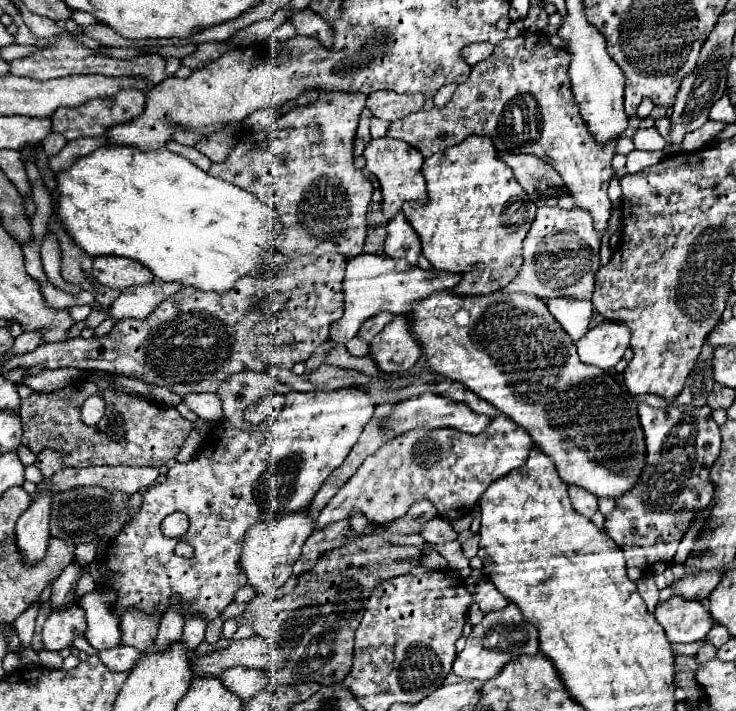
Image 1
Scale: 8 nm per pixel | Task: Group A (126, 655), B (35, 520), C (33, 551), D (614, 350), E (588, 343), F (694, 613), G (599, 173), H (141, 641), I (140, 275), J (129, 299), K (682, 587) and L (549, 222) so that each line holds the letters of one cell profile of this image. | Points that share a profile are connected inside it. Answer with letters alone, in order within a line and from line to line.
A
B C
D E
F
G
H
I
J
K
L

